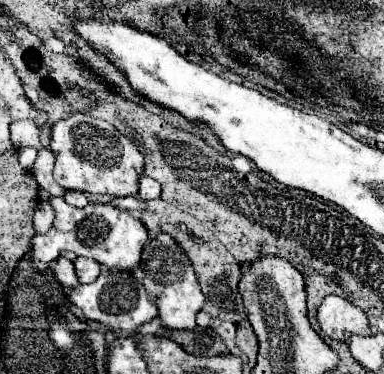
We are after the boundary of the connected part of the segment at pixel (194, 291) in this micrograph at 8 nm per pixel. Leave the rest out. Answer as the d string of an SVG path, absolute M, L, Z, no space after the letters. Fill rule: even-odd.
M158 235L156 239L148 241L142 251L142 271L144 271L144 289L150 301L158 309L158 317L166 329L194 329L196 327L196 313L204 305L204 295L196 283L196 275L188 257L170 235Z

